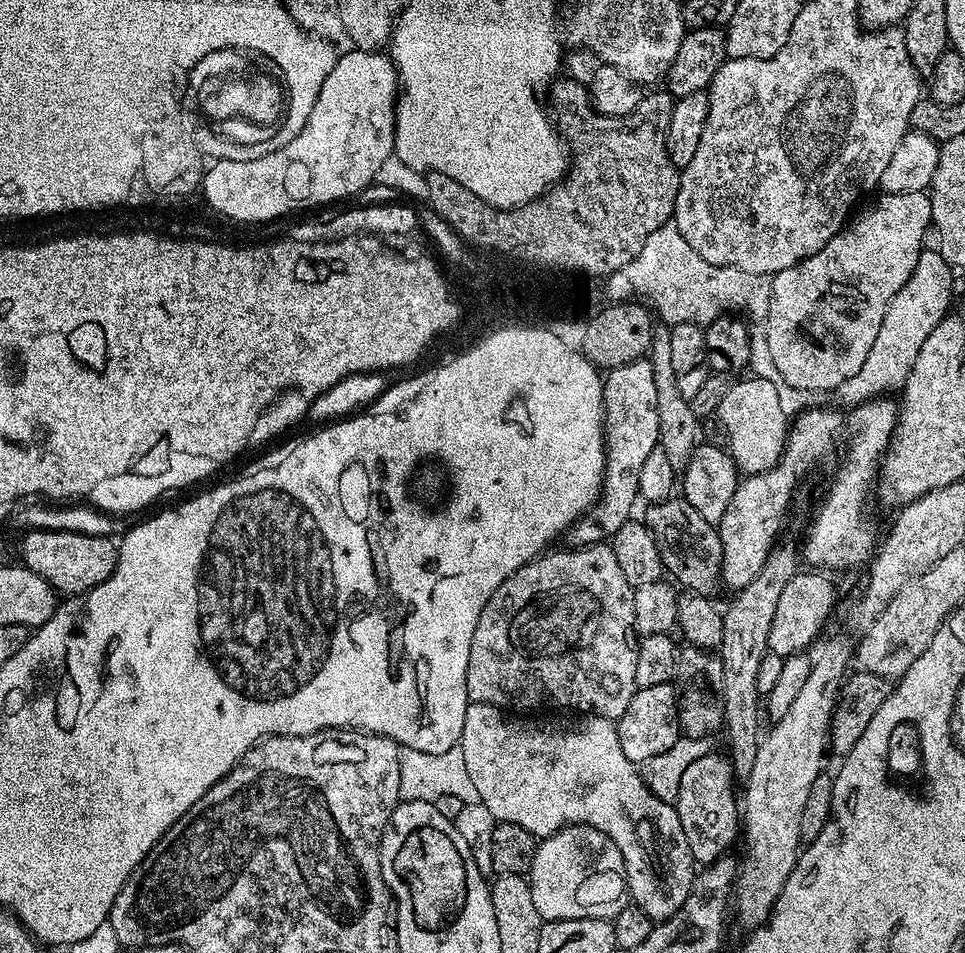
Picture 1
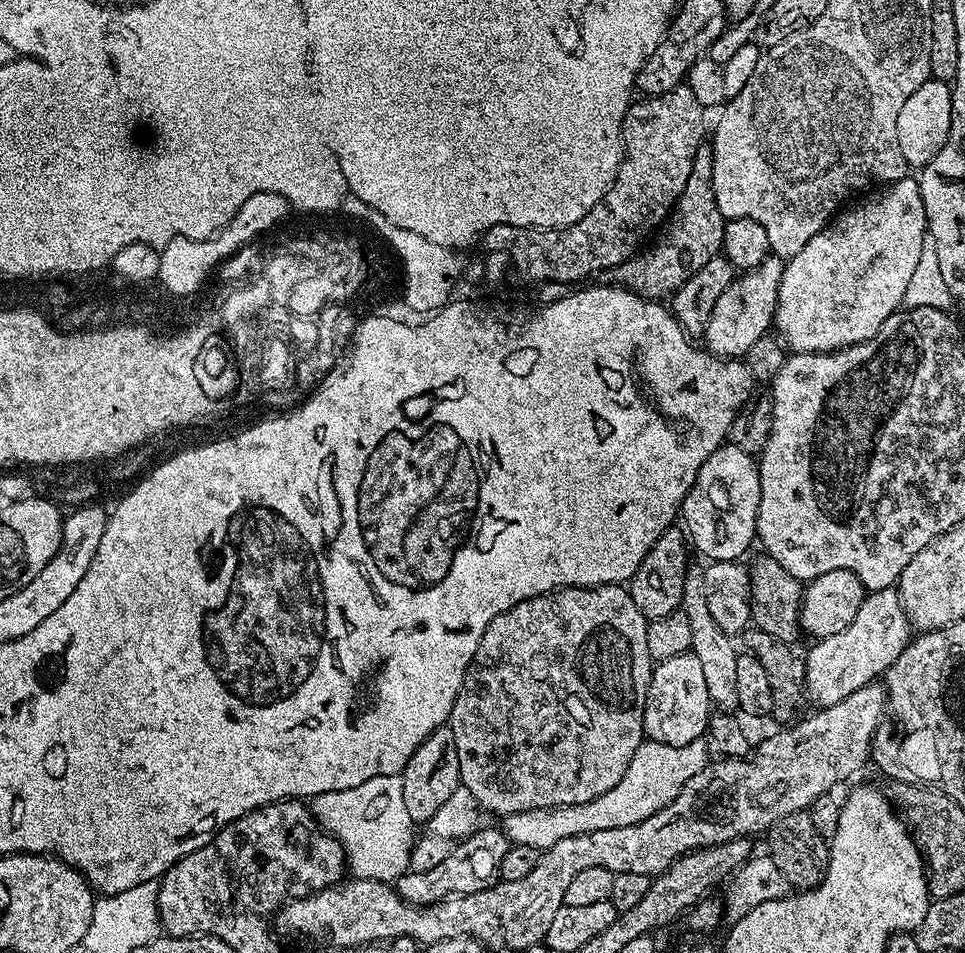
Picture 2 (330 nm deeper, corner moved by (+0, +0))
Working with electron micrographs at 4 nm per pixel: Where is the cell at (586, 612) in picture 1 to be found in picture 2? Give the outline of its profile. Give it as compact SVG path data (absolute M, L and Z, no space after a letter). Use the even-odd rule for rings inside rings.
M593 584L591 587L558 588L554 592L543 592L540 596L532 596L529 600L518 602L510 610L498 614L492 619L490 626L486 626L486 634L482 634L482 642L478 642L478 650L462 678L462 686L458 690L458 698L454 702L450 717L450 726L454 730L454 746L458 750L458 766L464 764L464 773L460 775L460 782L462 784L468 780L468 783L462 787L470 790L470 794L474 794L474 798L480 796L480 799L477 800L478 803L484 800L483 804L480 805L481 808L488 804L487 808L484 809L485 813L497 813L497 817L503 818L515 812L525 812L531 808L554 809L565 808L571 804L585 804L602 794L606 794L606 790L614 790L614 786L618 786L618 782L622 782L622 774L626 774L626 766L630 766L630 758L634 758L638 746L643 744L646 739L644 734L644 711L646 710L648 687L652 681L654 667L650 646L648 645L648 622L649 617L645 616L643 610L638 607L636 599L633 598L631 591L624 584Z

